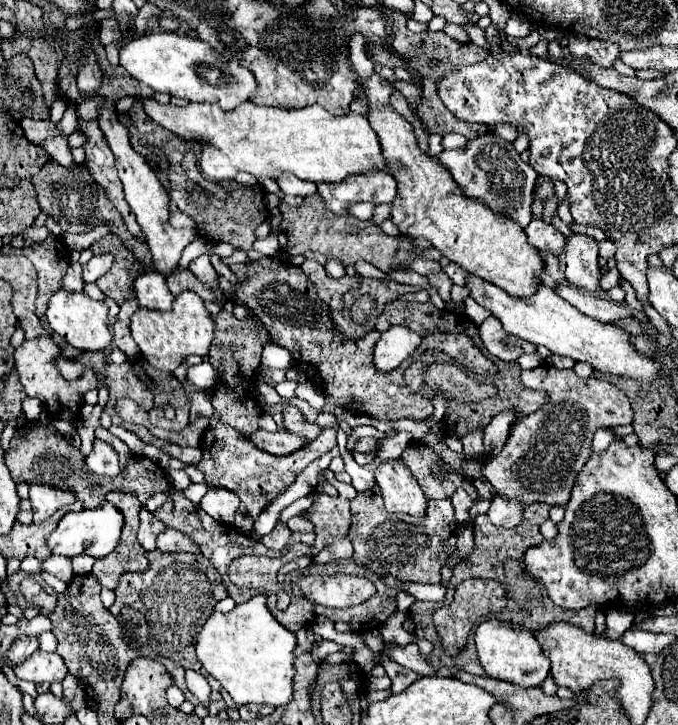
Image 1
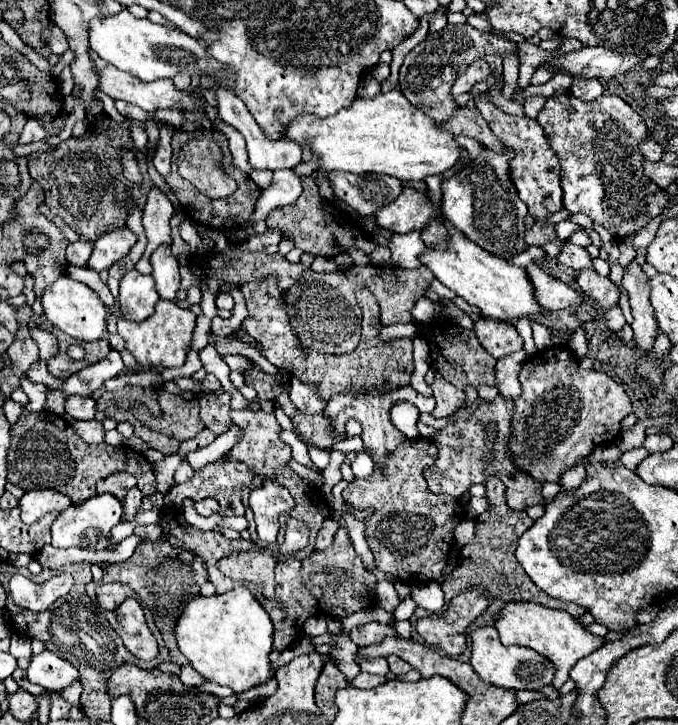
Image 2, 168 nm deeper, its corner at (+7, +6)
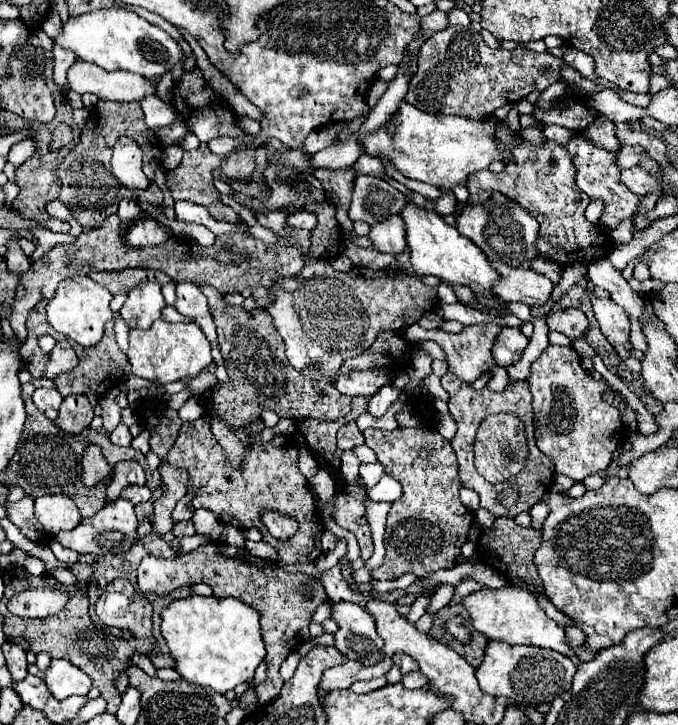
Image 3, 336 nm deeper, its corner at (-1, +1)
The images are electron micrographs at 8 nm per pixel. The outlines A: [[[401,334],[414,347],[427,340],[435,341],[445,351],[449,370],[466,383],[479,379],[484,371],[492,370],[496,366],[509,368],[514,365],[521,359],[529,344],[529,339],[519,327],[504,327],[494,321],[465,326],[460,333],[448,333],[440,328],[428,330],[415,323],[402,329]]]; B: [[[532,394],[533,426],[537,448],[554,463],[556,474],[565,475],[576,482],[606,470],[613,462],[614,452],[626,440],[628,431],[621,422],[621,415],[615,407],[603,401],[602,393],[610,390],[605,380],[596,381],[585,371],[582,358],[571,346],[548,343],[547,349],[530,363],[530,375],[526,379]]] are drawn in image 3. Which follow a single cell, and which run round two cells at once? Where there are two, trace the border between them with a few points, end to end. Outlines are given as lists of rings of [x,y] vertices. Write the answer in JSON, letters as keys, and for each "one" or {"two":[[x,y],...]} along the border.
{"A":{"two":[[504,328],[492,340],[491,353],[497,365]]},"B":"one"}

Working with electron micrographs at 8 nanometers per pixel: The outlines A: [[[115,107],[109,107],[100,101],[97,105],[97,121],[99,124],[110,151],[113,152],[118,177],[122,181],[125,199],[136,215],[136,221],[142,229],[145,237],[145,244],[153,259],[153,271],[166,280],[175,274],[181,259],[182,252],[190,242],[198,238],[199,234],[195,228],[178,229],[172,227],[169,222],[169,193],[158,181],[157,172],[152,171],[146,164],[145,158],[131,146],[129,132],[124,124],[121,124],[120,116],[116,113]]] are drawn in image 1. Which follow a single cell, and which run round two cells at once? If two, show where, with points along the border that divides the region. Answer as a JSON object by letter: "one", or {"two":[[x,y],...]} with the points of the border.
{"A":"one"}

